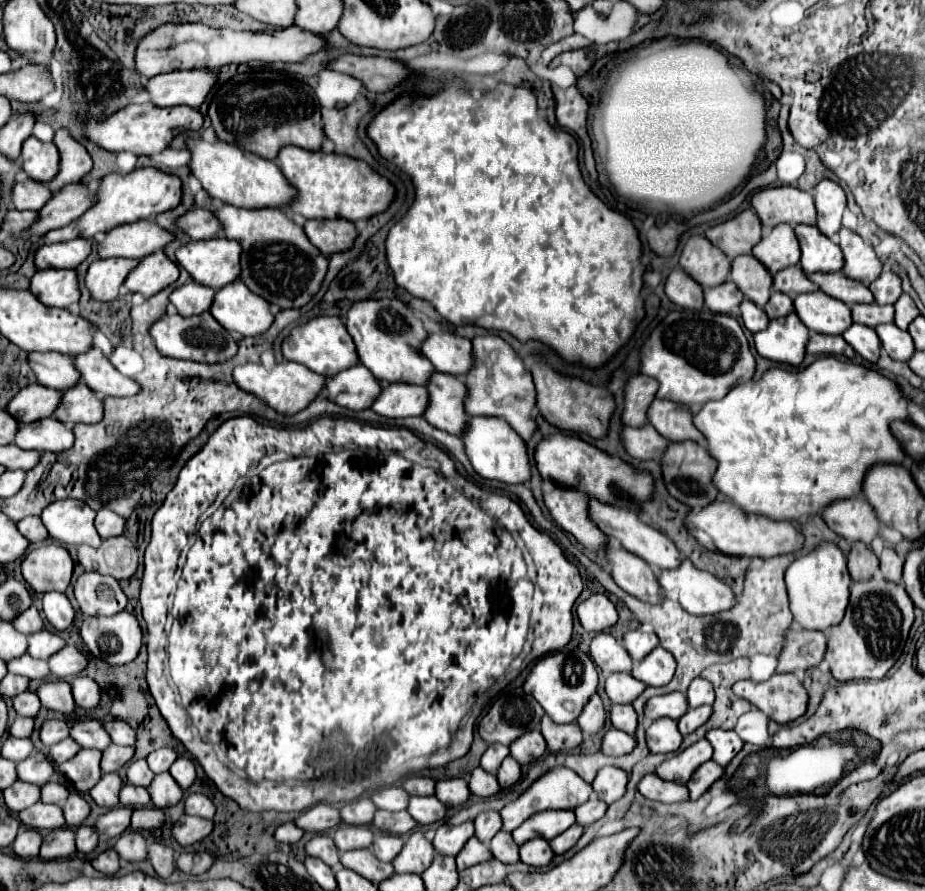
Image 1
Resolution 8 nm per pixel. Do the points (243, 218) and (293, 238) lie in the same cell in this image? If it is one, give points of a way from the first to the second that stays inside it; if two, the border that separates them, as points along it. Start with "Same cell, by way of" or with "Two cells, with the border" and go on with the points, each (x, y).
Same cell, by way of (264, 227)

